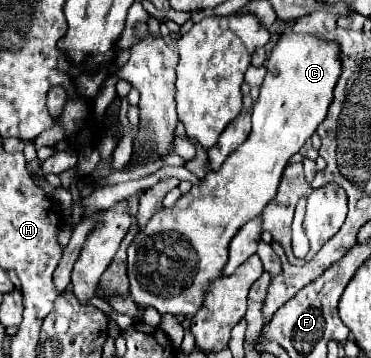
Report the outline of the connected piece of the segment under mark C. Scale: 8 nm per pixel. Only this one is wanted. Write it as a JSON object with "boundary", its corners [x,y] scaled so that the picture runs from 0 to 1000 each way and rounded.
{"boundary":[[[765,92],[739,126],[717,170],[717,215],[701,243],[701,271],[679,299],[679,366],[668,388],[604,450],[593,478],[566,478],[539,522],[518,522],[512,539],[485,545],[469,578],[431,584],[388,645],[345,690],[345,774],[350,824],[377,858],[415,858],[431,874],[507,874],[523,880],[544,852],[550,802],[598,768],[598,746],[615,729],[615,679],[642,640],[674,612],[695,606],[717,567],[744,545],[765,466],[782,439],[814,416],[814,405],[852,372],[857,349],[879,332],[884,299],[900,271],[911,209],[922,204],[916,131],[900,115],[857,98]]]}

